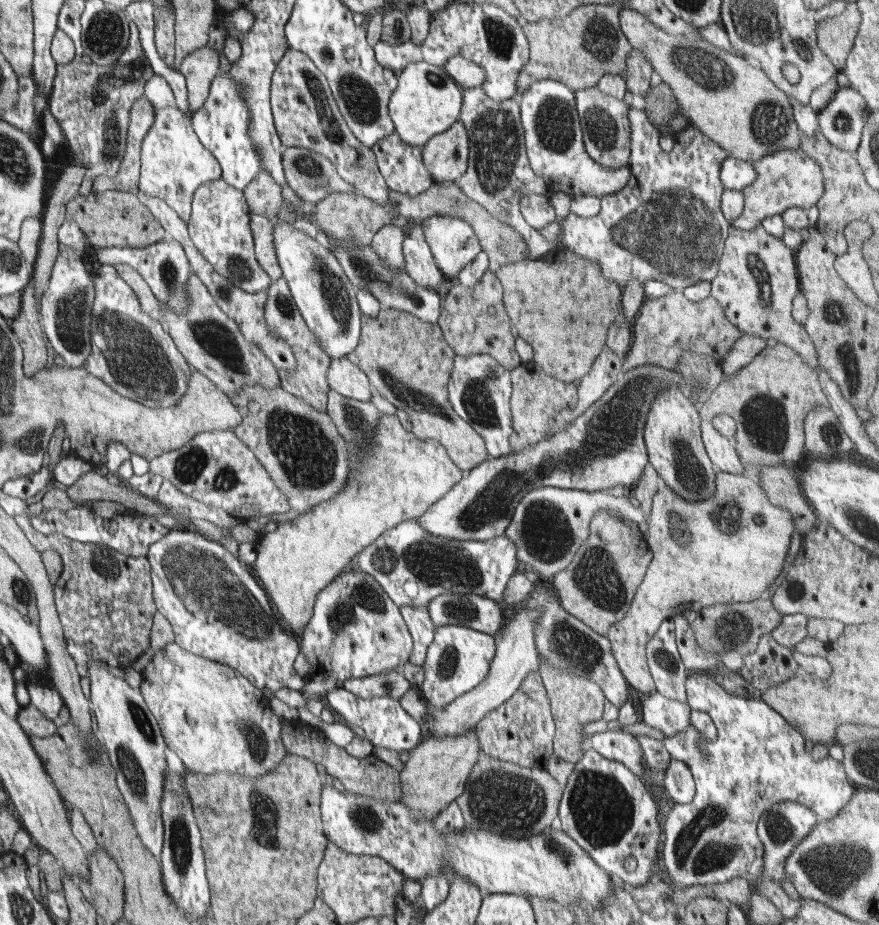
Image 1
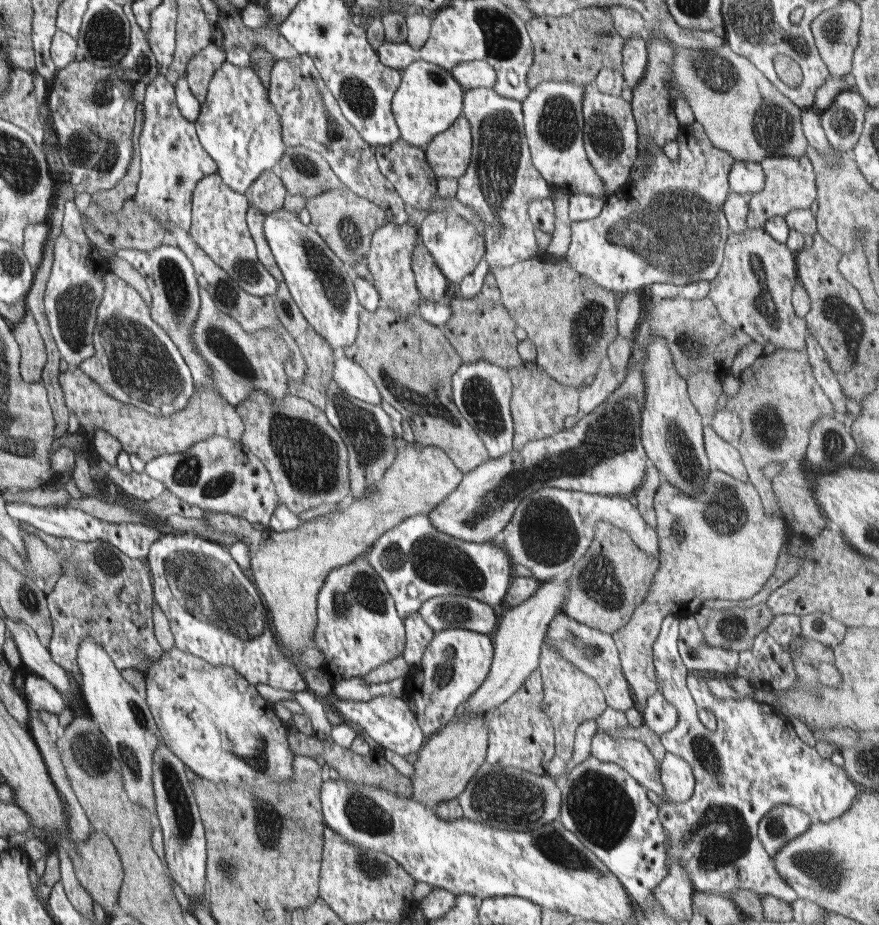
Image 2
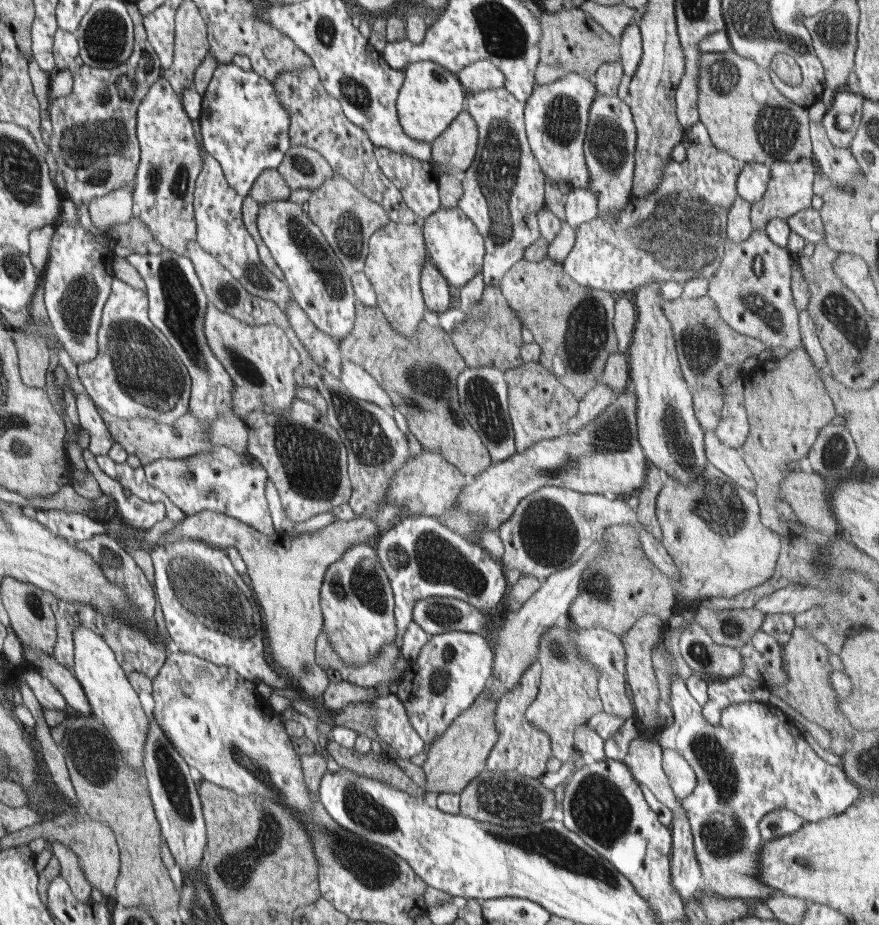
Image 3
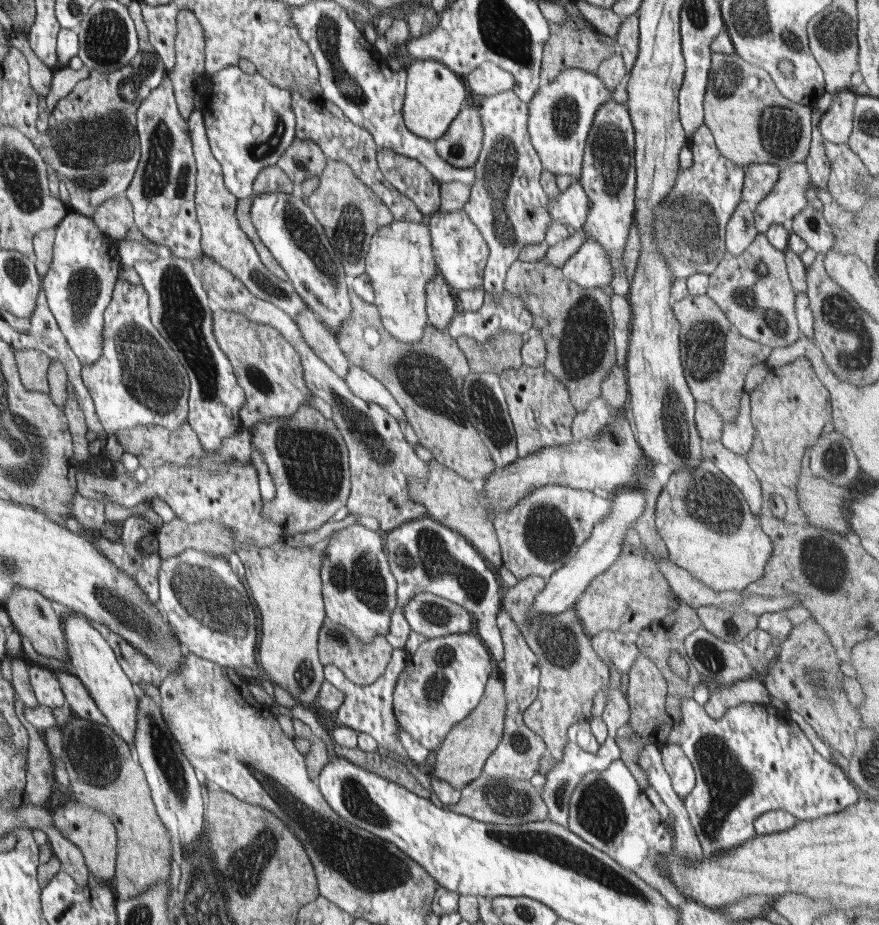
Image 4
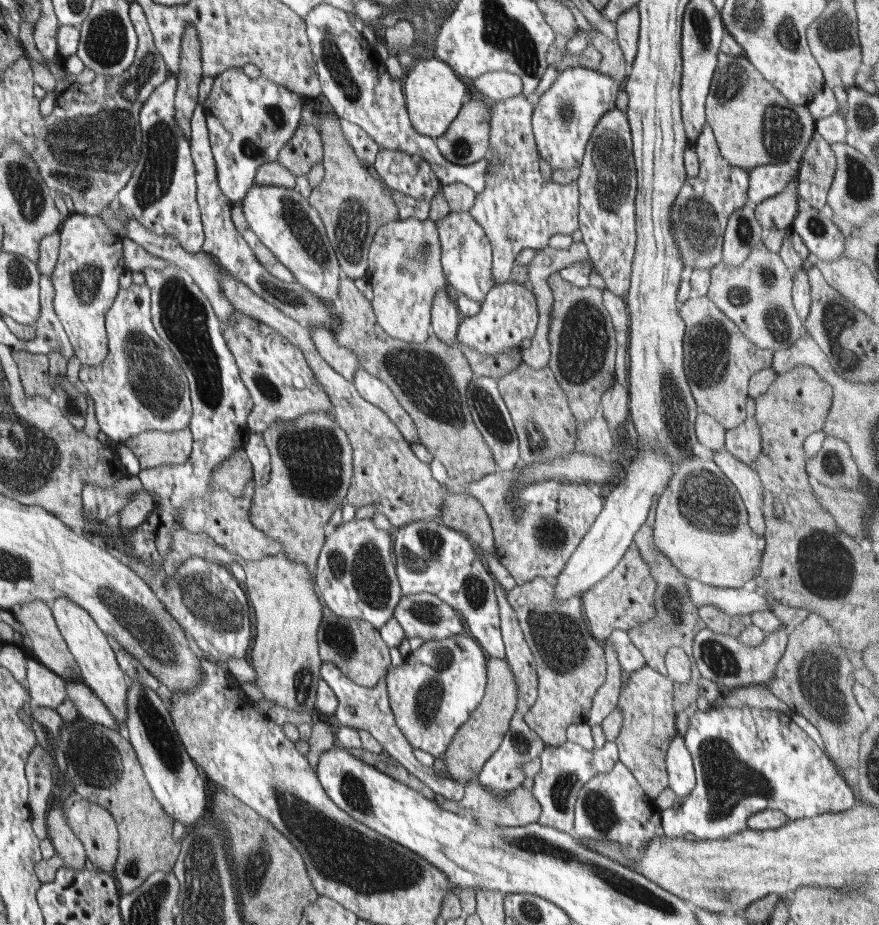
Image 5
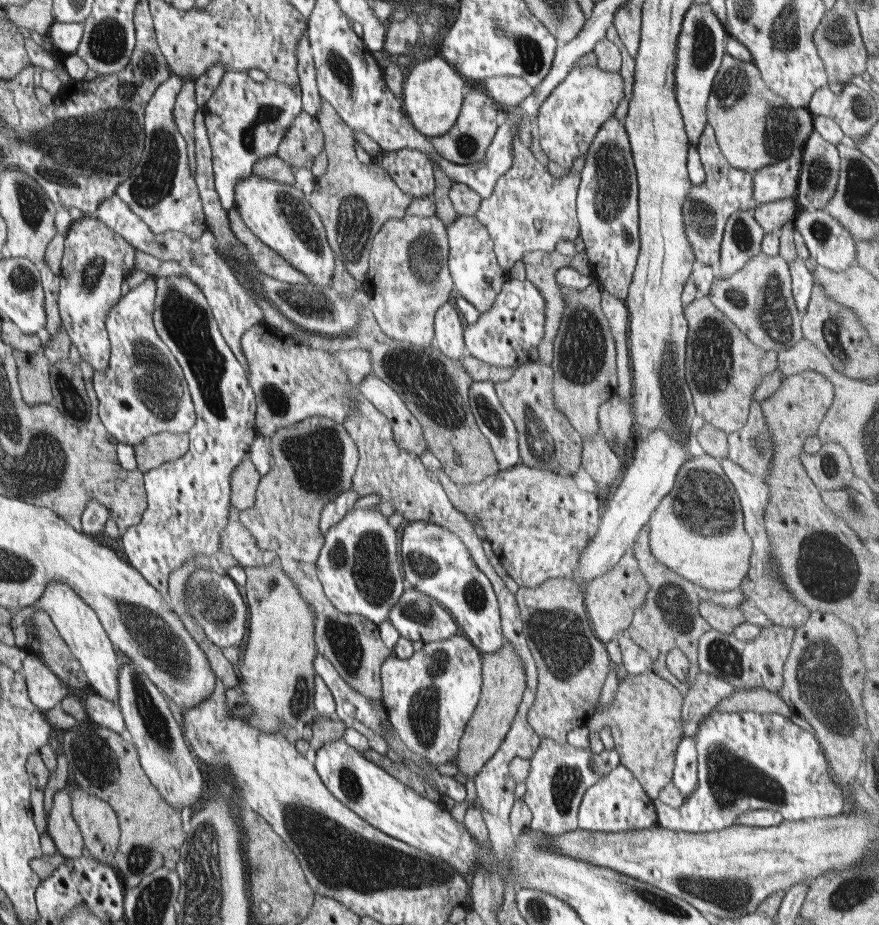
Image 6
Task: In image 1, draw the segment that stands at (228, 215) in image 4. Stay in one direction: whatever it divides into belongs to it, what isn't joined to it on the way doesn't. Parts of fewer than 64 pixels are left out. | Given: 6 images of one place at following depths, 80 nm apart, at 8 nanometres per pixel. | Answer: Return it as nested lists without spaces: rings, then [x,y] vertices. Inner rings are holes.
[[[220,178],[208,181],[195,190],[187,230],[192,243],[214,272],[228,278],[228,282],[232,282],[233,286],[256,294],[266,291],[272,279],[256,260],[250,217],[243,191]]]

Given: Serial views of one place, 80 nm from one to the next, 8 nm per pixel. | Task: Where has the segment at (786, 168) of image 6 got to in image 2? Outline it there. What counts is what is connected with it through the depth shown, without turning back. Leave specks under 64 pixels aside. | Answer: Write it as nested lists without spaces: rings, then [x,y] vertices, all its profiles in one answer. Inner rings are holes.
[[[736,160],[729,172],[731,190],[749,197],[765,188],[765,180],[764,169],[757,162]]]

